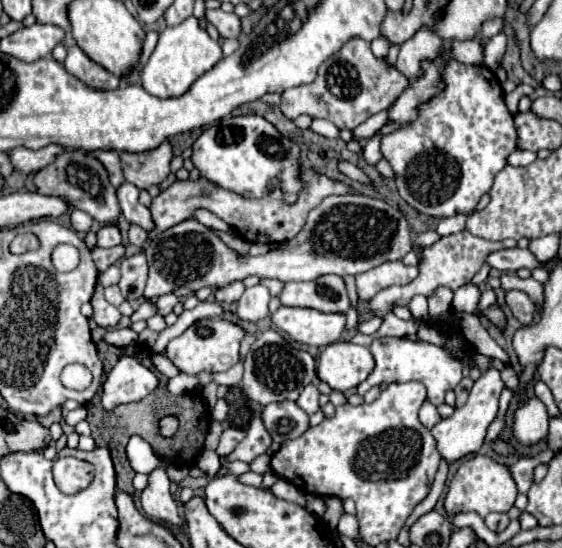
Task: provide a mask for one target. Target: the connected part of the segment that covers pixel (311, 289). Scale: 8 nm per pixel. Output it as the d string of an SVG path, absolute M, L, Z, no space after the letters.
M322 275L308 283L286 283L278 299L288 307L312 307L324 313L346 313L350 307L344 279L336 275Z

